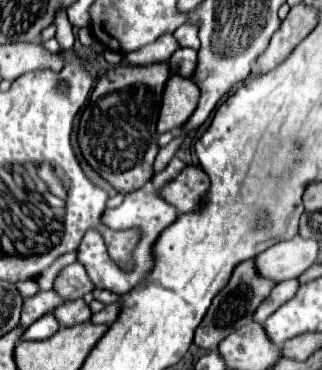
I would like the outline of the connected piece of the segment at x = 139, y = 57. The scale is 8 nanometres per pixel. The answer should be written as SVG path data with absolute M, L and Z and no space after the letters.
M161 35L157 41L153 41L151 45L145 45L137 51L131 51L131 53L125 53L123 55L123 61L125 63L131 63L131 65L151 65L151 63L161 63L161 61L167 61L173 51L177 51L177 41L173 39L173 35Z

